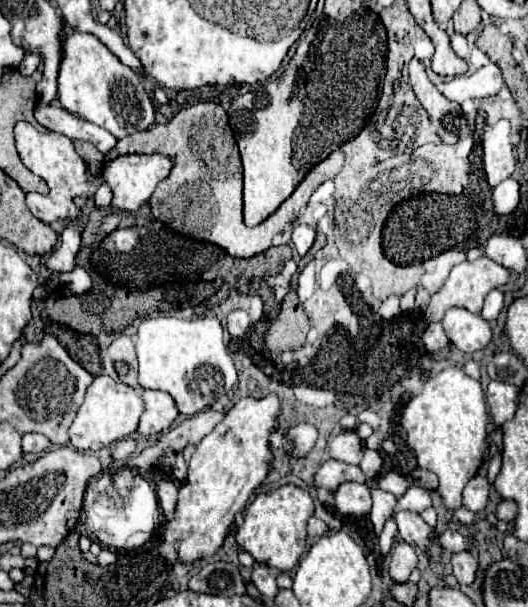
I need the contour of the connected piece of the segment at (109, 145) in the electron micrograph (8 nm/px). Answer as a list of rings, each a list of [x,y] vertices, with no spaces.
[[[39,104],[35,108],[35,120],[45,126],[47,130],[59,132],[71,140],[87,140],[95,144],[95,148],[101,154],[109,154],[115,148],[115,136],[107,132],[105,128],[99,128],[83,118],[73,116],[65,108],[59,106],[49,106],[49,104]]]

